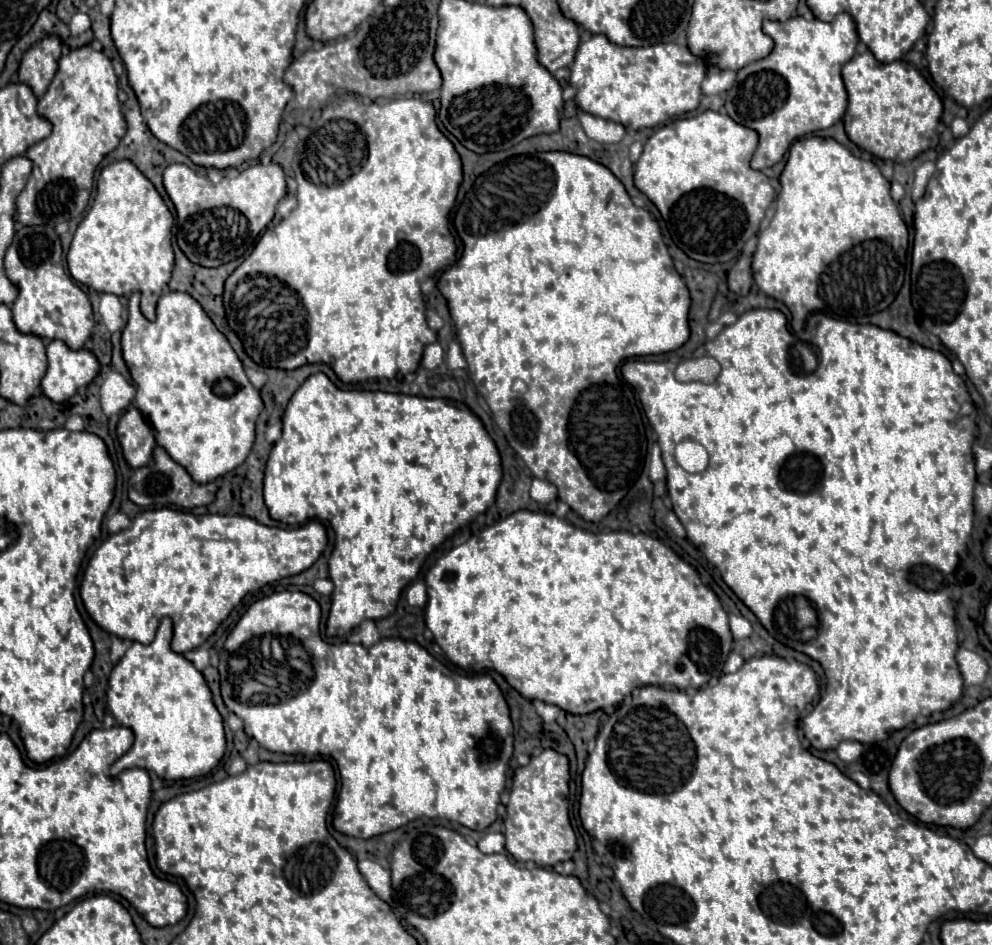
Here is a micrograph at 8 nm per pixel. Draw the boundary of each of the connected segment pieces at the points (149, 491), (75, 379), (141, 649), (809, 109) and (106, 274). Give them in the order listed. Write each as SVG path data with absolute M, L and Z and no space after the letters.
M158 446L154 448L154 462L148 466L142 466L134 470L134 474L128 480L128 498L138 504L138 506L152 506L152 504L174 504L176 508L196 508L196 506L206 506L214 500L216 494L216 484L196 484L188 472L178 466L176 462L170 460L170 456Z
M52 340L46 346L48 370L42 378L42 392L52 402L66 402L78 388L88 386L98 374L98 360L88 350L70 350L64 342Z
M164 618L152 643L148 646L138 642L130 644L122 660L110 672L108 692L106 692L106 710L114 716L116 724L126 726L134 732L132 748L122 758L118 758L110 768L112 778L128 768L144 768L164 780L196 778L196 776L208 774L214 766L218 766L220 758L224 756L226 738L224 738L222 716L218 714L212 702L212 694L204 682L204 676L192 666L192 662L172 652L171 640L172 621L170 618Z
M838 14L832 22L820 22L816 18L804 20L802 16L794 16L786 22L764 20L762 30L774 40L774 50L766 58L752 62L738 72L738 78L734 86L728 90L724 102L724 110L732 120L756 130L760 136L758 148L750 162L754 170L764 170L774 166L776 162L782 160L784 152L792 146L794 140L812 134L816 130L830 128L844 116L848 94L840 76L840 68L854 56L858 44L856 24L850 14Z
M130 160L106 166L98 176L96 198L72 238L66 262L70 276L98 294L142 294L140 312L154 320L156 302L170 280L174 252L170 244L172 214L148 178Z

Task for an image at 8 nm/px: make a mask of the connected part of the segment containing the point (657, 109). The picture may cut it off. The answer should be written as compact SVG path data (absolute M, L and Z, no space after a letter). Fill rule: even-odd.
M596 34L582 42L570 66L570 86L576 88L576 106L592 116L622 124L626 130L654 128L672 116L698 108L700 84L706 76L706 62L688 48L658 44L648 48L624 48Z

